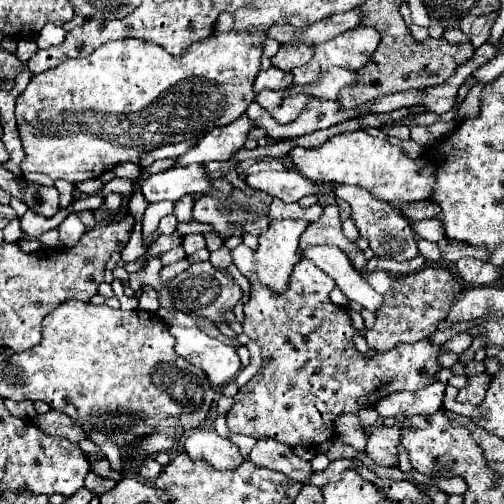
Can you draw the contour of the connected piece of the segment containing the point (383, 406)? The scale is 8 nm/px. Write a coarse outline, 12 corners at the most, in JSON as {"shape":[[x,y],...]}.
{"shape":[[445,385],[399,391],[381,399],[381,417],[431,415],[441,409]]}

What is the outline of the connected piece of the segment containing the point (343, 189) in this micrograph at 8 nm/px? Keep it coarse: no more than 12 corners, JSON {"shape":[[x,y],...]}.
{"shape":[[337,185],[377,257],[419,253],[411,223],[367,189]]}

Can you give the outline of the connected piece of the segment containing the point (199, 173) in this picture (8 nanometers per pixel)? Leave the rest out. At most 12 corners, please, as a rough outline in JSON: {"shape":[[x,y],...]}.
{"shape":[[205,165],[171,167],[141,185],[149,203],[209,193]]}

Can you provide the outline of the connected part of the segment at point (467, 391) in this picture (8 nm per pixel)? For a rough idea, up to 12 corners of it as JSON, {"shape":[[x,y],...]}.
{"shape":[[473,375],[461,389],[461,403],[479,405],[491,377]]}

